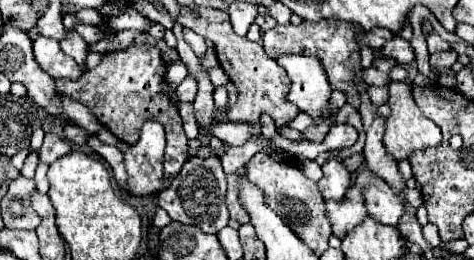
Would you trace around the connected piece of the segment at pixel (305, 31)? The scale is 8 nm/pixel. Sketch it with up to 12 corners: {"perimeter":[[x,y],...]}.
{"perimeter":[[303,20],[263,34],[271,58],[317,56],[331,88],[359,106],[351,22]]}

